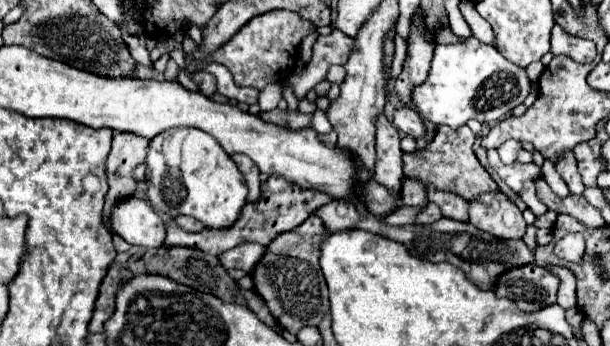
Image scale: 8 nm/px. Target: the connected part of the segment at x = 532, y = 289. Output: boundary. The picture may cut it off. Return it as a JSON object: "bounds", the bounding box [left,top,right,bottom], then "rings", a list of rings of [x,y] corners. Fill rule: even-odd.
{"bounds":[494,264,558,312],"rings":[[[536,264],[510,268],[496,278],[494,294],[512,300],[522,312],[536,312],[556,302],[558,278]]]}

